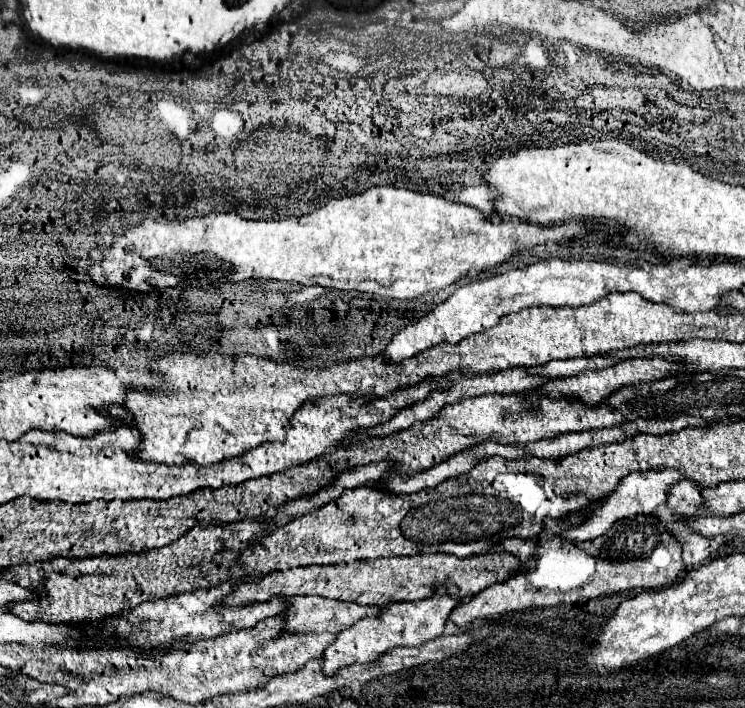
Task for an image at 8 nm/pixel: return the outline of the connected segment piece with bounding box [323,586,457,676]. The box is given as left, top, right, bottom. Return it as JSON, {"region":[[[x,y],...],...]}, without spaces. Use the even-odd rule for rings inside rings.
{"region":[[[443,586],[437,588],[435,596],[417,600],[417,602],[395,602],[385,606],[385,610],[379,616],[367,616],[355,622],[351,628],[337,634],[337,640],[327,648],[323,656],[323,674],[335,676],[339,668],[347,668],[353,664],[371,664],[389,650],[397,646],[423,646],[423,642],[435,640],[443,634],[447,616],[457,606],[457,600],[453,600]]]}

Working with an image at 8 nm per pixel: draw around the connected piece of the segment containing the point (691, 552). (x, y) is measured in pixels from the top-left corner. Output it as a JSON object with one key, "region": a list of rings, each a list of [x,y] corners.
{"region":[[[659,506],[657,512],[655,512],[665,524],[667,528],[675,534],[675,538],[683,544],[683,562],[685,562],[686,569],[688,571],[699,564],[703,564],[727,538],[725,536],[717,536],[715,540],[709,540],[709,538],[701,538],[699,534],[695,532],[689,532],[685,530],[681,524],[679,524],[679,516],[673,516],[665,506]]]}

